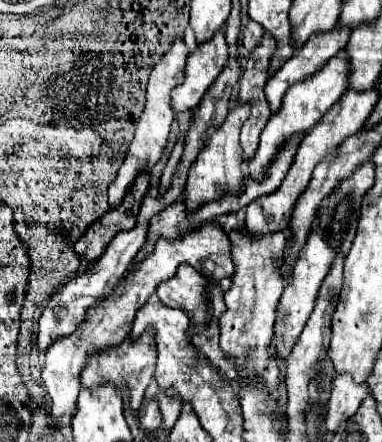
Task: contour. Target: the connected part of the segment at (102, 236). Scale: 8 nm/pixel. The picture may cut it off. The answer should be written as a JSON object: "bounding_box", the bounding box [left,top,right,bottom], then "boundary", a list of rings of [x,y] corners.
{"bounding_box":[74,175,150,263],"boundary":[[[142,175],[142,179],[138,179],[138,183],[134,183],[134,191],[130,191],[130,195],[126,195],[126,203],[122,203],[122,207],[116,207],[114,211],[108,211],[104,217],[94,221],[88,227],[88,231],[78,239],[78,243],[74,245],[74,251],[90,263],[100,259],[102,253],[106,251],[108,243],[120,231],[130,231],[136,225],[134,217],[138,217],[138,213],[140,213],[140,205],[148,193],[148,187],[150,187],[148,175]]]}

